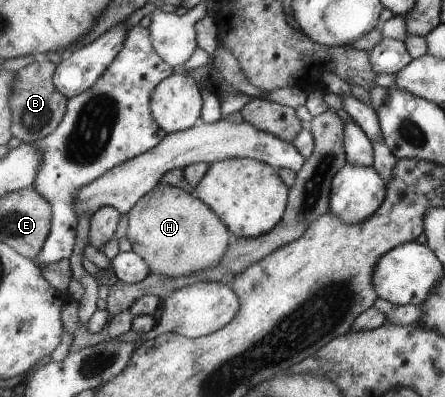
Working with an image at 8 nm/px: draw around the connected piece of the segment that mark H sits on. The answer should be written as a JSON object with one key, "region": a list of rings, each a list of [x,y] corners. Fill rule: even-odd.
{"region":[[[158,184],[128,213],[127,239],[154,273],[177,278],[202,272],[221,263],[234,237],[209,206],[185,189]]]}

